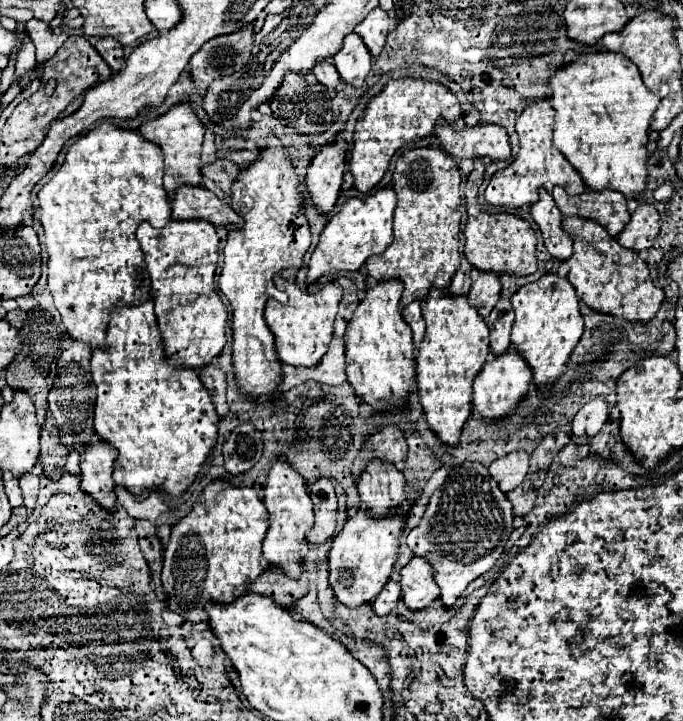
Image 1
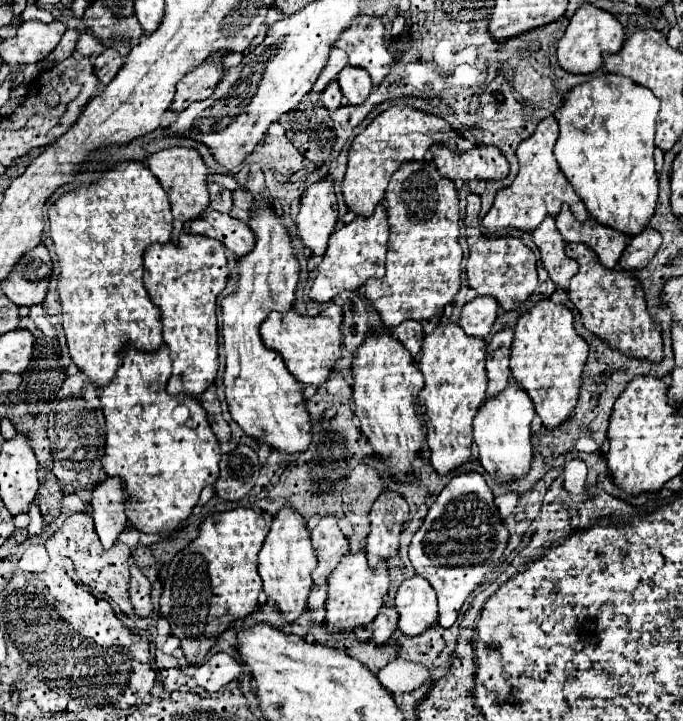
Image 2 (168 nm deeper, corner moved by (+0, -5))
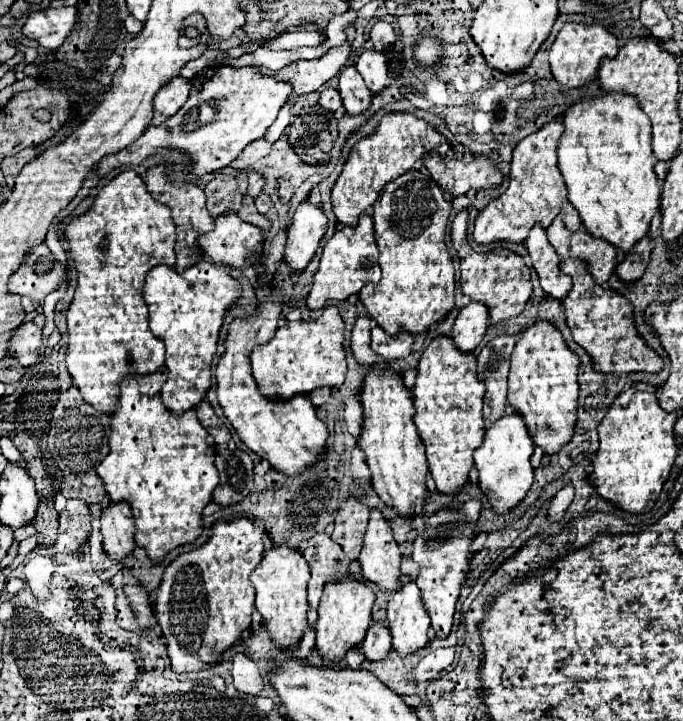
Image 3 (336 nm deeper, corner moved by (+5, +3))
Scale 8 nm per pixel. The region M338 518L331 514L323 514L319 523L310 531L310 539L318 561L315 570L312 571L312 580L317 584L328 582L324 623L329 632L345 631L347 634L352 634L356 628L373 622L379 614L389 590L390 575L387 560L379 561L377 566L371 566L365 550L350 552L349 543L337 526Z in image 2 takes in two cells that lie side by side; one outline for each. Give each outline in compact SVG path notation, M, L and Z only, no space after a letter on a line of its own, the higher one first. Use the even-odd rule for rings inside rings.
M323 514L319 523L310 531L310 539L315 547L318 561L315 570L312 571L314 583L326 582L343 554L350 552L349 543L337 526L338 518L331 514Z
M365 550L343 554L337 567L333 569L326 580L328 588L324 623L326 623L329 632L345 631L347 634L352 634L356 628L364 627L373 622L373 619L379 614L389 590L390 575L387 568L387 560L379 561L377 566L371 566L368 563Z

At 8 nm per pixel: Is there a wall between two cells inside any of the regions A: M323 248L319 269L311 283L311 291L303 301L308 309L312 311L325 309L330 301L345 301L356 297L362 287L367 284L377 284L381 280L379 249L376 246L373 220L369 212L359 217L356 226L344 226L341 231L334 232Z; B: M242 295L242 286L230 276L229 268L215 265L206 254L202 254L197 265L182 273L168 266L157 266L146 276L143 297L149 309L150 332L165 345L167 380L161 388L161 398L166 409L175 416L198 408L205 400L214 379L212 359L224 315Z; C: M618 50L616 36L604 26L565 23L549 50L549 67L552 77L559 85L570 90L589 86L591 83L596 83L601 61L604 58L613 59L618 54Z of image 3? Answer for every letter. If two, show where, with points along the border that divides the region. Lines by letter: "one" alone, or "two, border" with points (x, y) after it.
A: one
B: one
C: one

